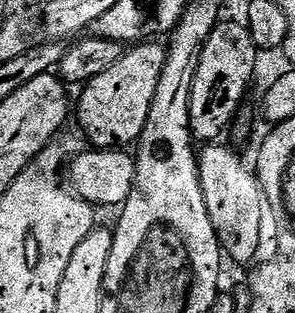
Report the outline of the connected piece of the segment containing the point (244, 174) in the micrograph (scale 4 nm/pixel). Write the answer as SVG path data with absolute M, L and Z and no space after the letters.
M206 145L198 155L198 172L202 182L204 201L213 204L214 199L238 199L234 203L234 211L218 212L218 207L211 205L208 217L218 232L218 241L227 256L230 255L238 263L253 264L259 258L258 246L262 243L262 211L264 212L262 186L258 184L257 174L246 168L246 163L230 147L222 145Z

